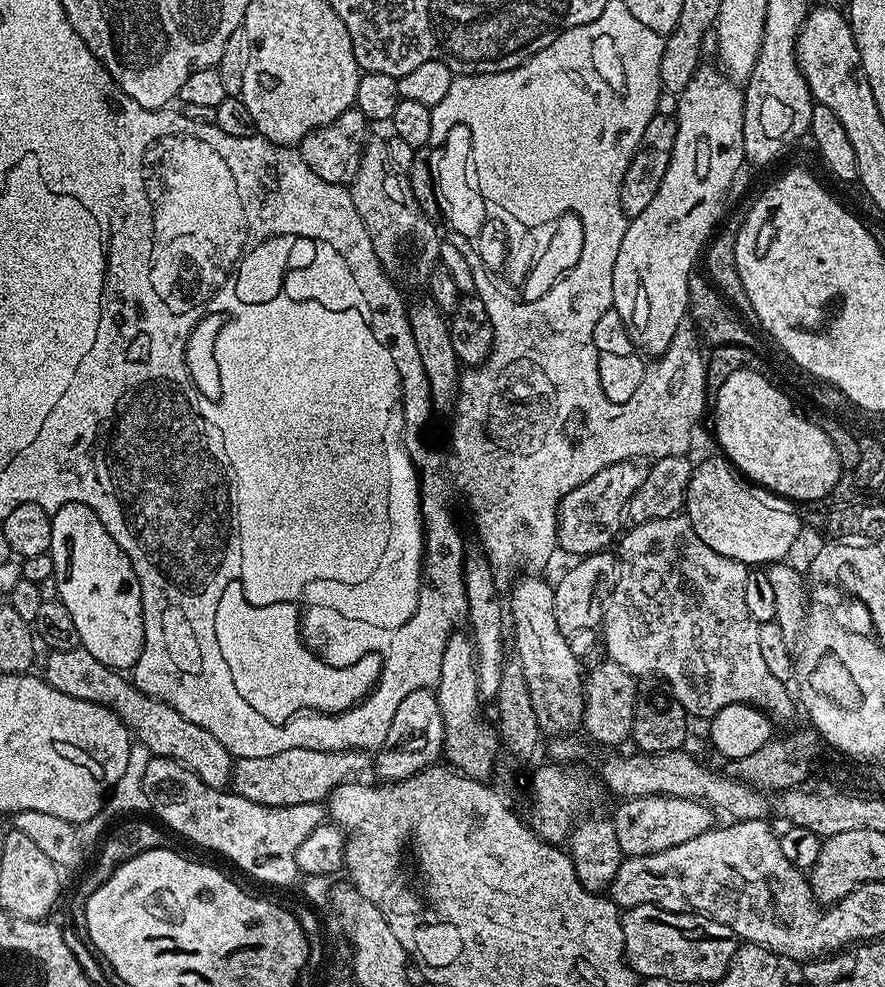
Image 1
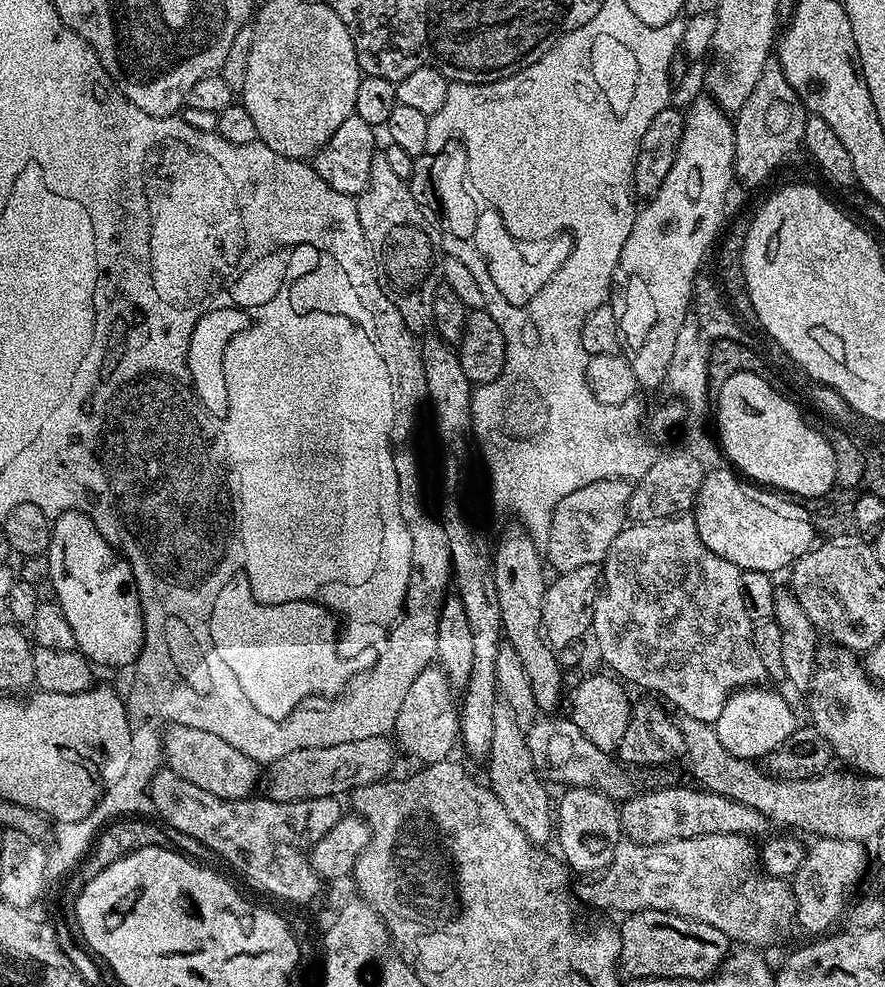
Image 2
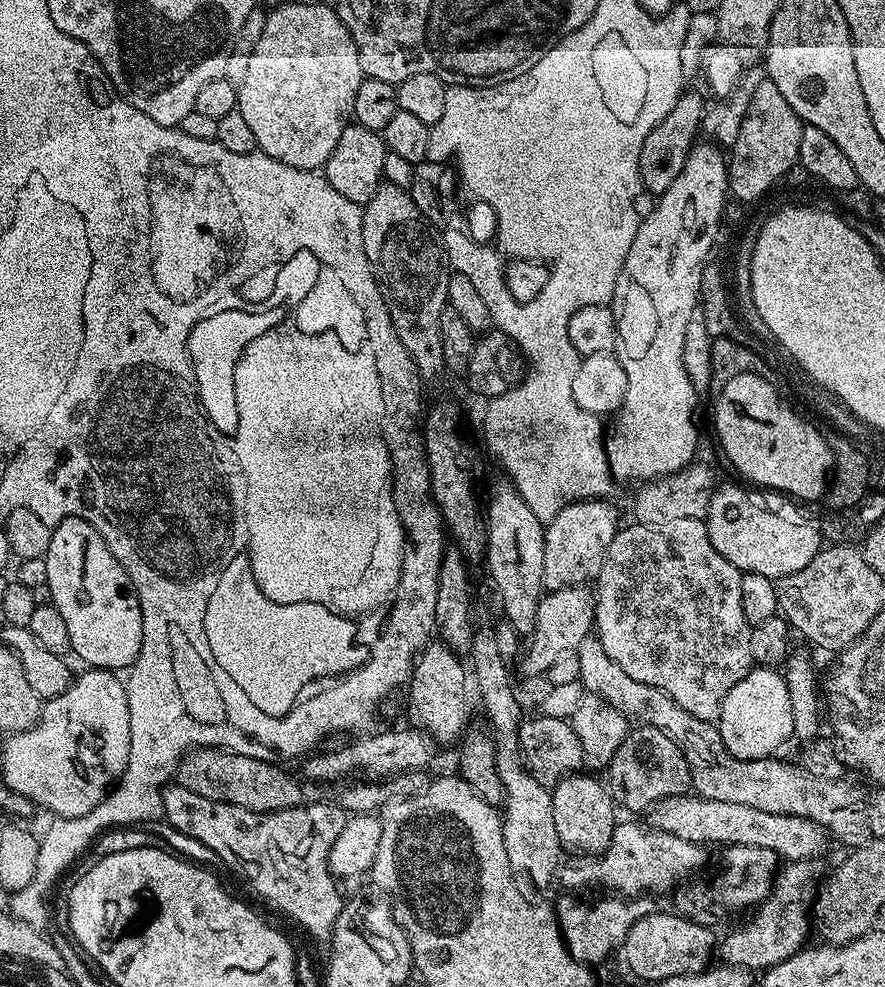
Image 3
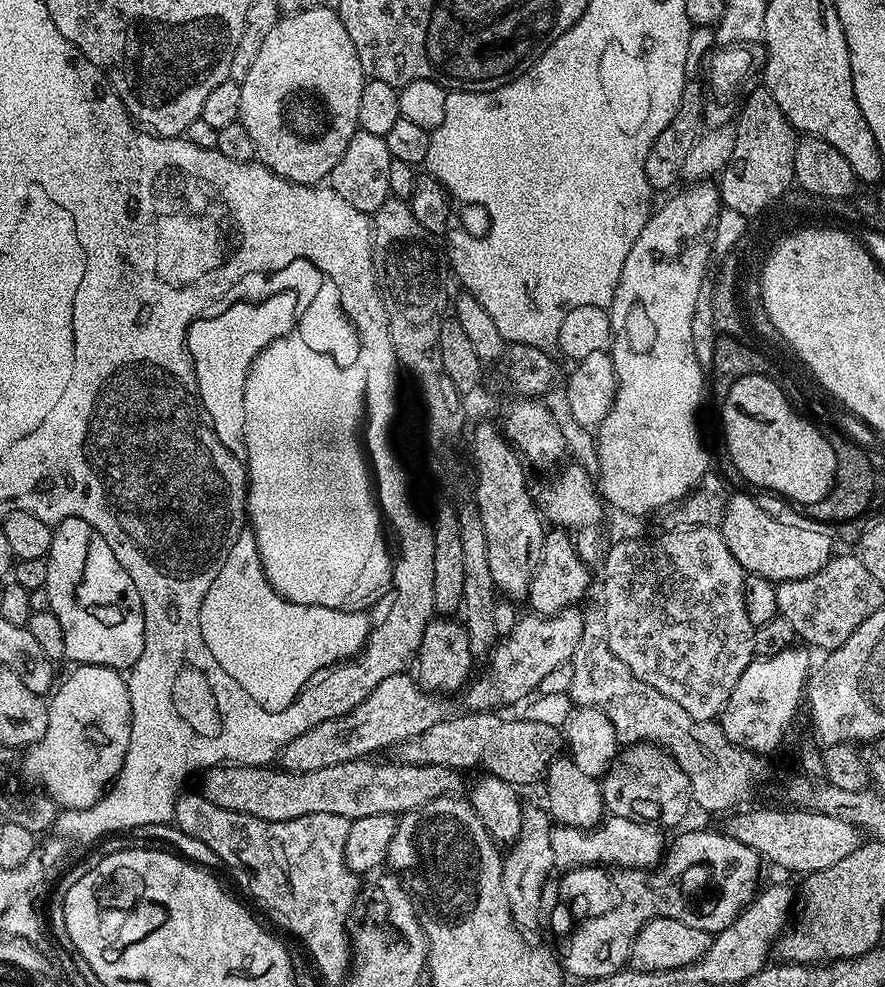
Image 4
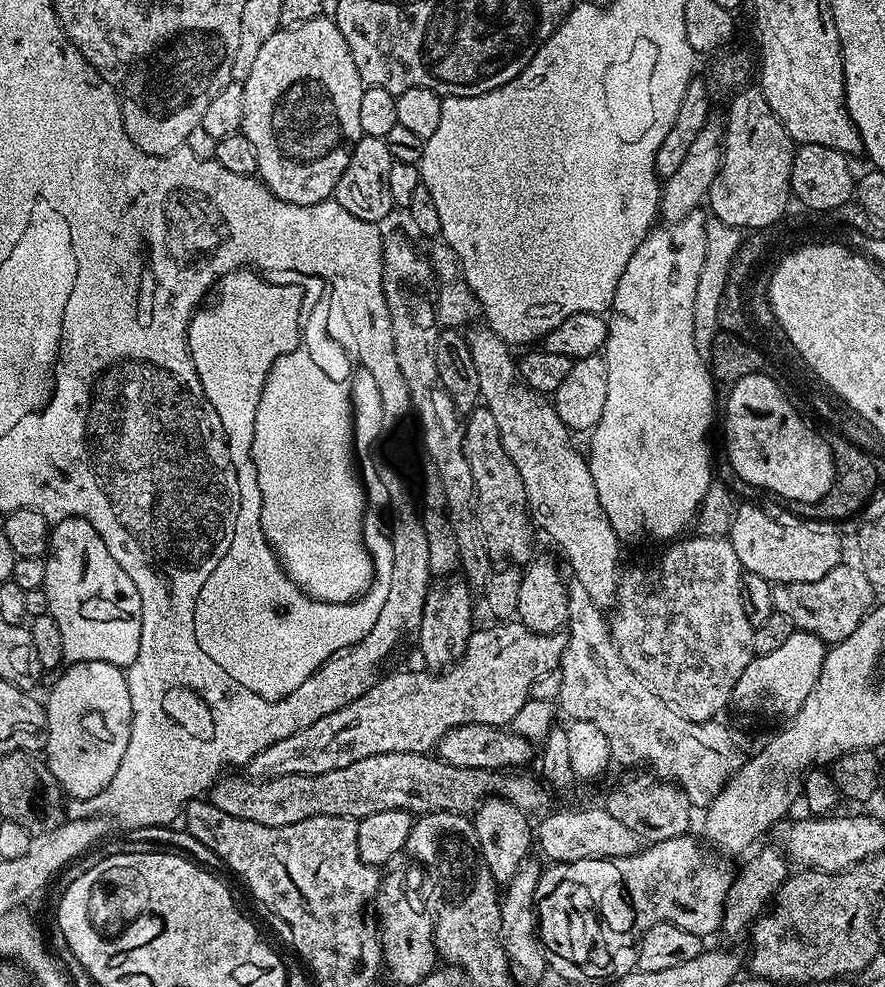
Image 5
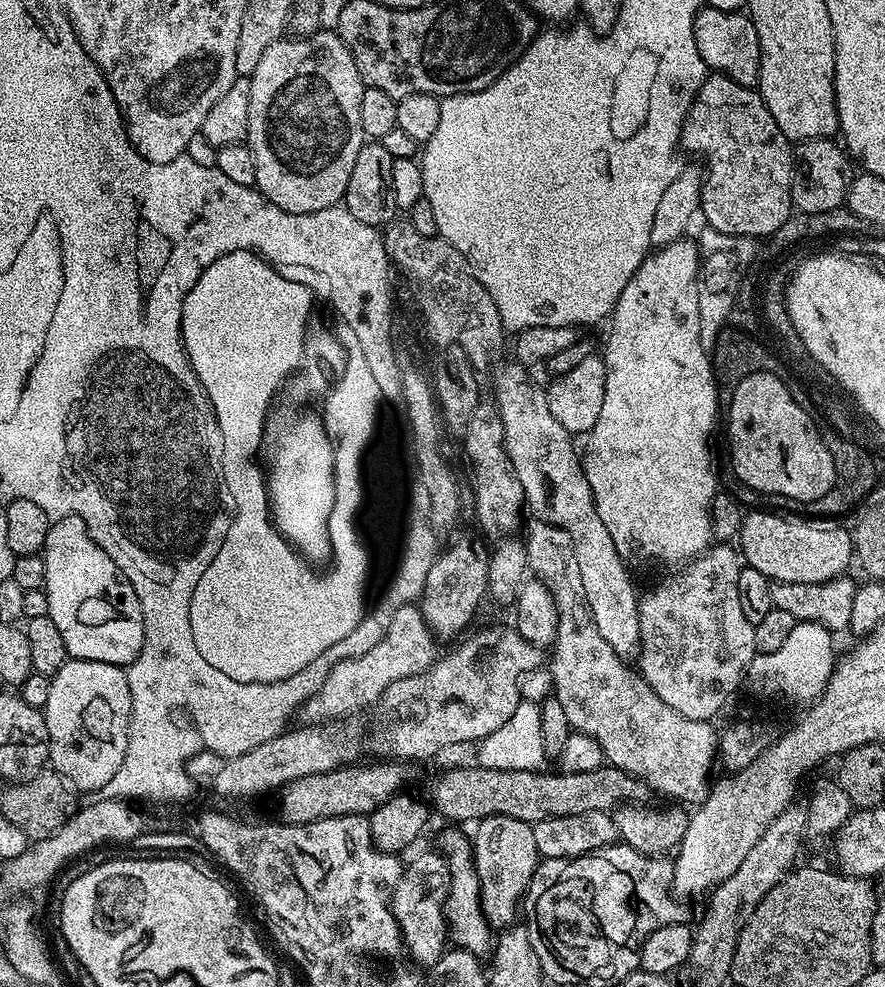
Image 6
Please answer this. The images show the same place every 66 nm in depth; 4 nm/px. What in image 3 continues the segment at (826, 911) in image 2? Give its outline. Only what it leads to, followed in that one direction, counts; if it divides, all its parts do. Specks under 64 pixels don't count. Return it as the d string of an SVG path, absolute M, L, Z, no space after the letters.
M813 858L810 860L794 860L788 863L785 863L783 865L782 871L779 873L779 875L775 878L775 884L772 887L772 892L769 893L767 897L763 900L763 903L759 905L755 909L756 916L752 916L749 918L748 921L745 922L744 925L741 926L741 928L736 928L733 930L732 933L729 934L728 937L724 940L724 945L719 945L718 948L718 956L720 959L720 956L725 965L731 966L733 968L746 968L749 970L757 970L756 968L760 968L759 970L767 970L769 968L773 968L775 964L778 962L782 962L786 958L790 958L792 955L794 955L796 952L800 951L801 948L805 947L809 943L808 940L808 916L810 920L810 909L813 907L814 901L818 895L818 889L821 887L822 884L822 876L820 880L820 863L821 861L819 859Z

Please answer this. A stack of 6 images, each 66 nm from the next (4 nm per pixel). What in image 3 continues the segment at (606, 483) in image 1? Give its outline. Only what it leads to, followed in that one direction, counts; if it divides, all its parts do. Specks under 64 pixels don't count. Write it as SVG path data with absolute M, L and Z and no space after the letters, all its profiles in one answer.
M585 498L565 504L544 529L544 587L549 593L560 588L587 585L599 577L610 542L622 527L620 512L604 498Z

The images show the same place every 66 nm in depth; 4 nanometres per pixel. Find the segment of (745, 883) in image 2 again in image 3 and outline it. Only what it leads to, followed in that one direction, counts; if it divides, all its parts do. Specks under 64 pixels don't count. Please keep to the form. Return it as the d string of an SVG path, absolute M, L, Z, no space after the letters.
M617 823L608 847L599 853L598 858L584 854L576 858L580 860L572 860L568 865L565 863L559 869L558 880L561 880L568 888L584 888L587 884L605 884L608 887L605 889L611 890L613 893L625 898L635 898L641 894L660 892L663 888L668 888L671 884L678 883L679 880L685 879L684 881L687 881L689 879L687 876L691 872L696 872L703 866L705 849L701 845L694 842L686 842L669 832L657 832L655 828L641 824Z

